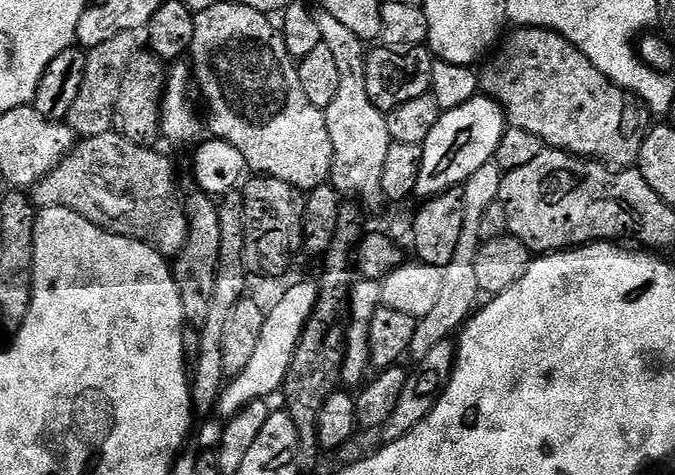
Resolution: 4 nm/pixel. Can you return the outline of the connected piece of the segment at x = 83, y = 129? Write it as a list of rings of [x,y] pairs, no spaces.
[[[139,28],[122,30],[122,34],[114,34],[110,42],[102,42],[97,48],[88,52],[86,78],[78,94],[78,102],[74,102],[66,121],[79,137],[87,138],[113,131],[117,123],[118,96],[122,94],[122,82],[126,78],[126,70],[130,70],[137,54],[148,47],[148,29]]]

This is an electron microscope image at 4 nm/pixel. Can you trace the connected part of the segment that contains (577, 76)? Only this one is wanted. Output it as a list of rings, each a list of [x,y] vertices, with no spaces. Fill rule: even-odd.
[[[520,26],[517,29],[512,37],[509,35],[499,45],[495,55],[483,65],[484,72],[482,68],[479,73],[483,95],[491,96],[506,109],[507,123],[513,128],[538,134],[548,148],[562,148],[576,156],[611,162],[616,166],[628,166],[639,161],[640,152],[654,127],[654,115],[647,104],[634,93],[617,86],[602,70],[598,70],[585,52],[562,34],[549,28]]]

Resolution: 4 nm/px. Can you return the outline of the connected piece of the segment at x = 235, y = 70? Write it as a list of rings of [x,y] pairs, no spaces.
[[[239,2],[232,4],[212,3],[206,11],[196,16],[196,30],[194,32],[194,42],[190,56],[190,64],[194,69],[194,83],[198,89],[199,95],[204,95],[204,100],[208,103],[208,108],[212,111],[212,120],[210,119],[210,131],[213,137],[230,142],[242,150],[242,154],[248,160],[249,169],[265,176],[273,176],[276,180],[281,180],[283,184],[291,186],[293,189],[304,188],[311,190],[319,184],[329,183],[332,174],[332,164],[336,159],[336,150],[332,141],[330,130],[328,129],[328,117],[325,109],[320,108],[308,96],[304,89],[304,83],[300,77],[300,65],[296,57],[290,54],[286,46],[286,38],[279,27],[272,25],[273,17],[267,12],[259,12],[250,6],[242,6]]]

